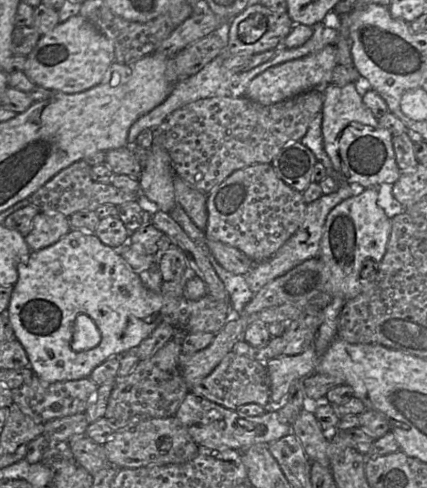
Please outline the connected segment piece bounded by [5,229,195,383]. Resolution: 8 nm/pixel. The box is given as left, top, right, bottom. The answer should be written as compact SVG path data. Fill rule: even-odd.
M71 229L56 243L32 251L27 262L18 264L17 271L18 280L13 285L5 313L11 322L14 338L27 353L29 367L45 383L89 377L92 371L107 359L138 347L163 321L161 309L165 299L182 297L186 282L195 275L194 271L187 268L179 279L162 282L159 291L149 290L143 285L139 273L122 257L119 249L103 244L93 232L80 229ZM79 314L86 314L95 322L101 333L101 341L90 350L76 352L71 348L71 339Z

